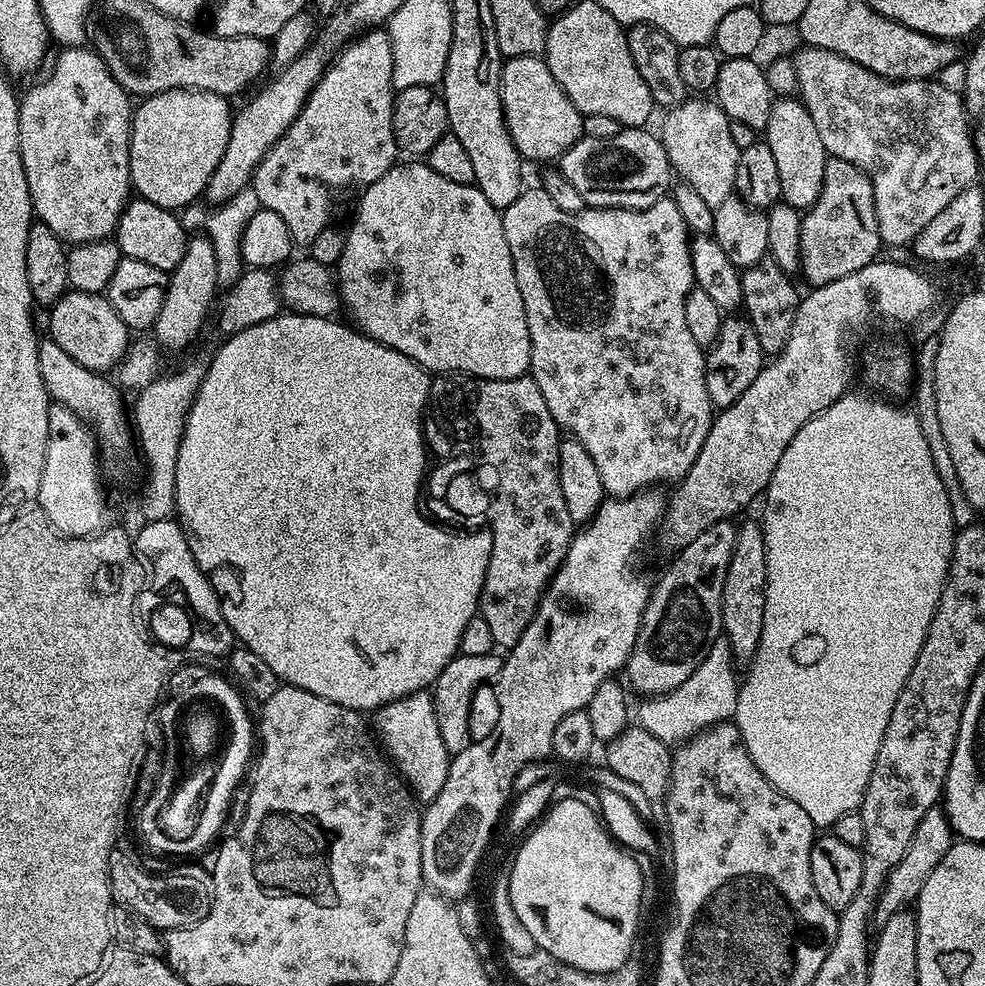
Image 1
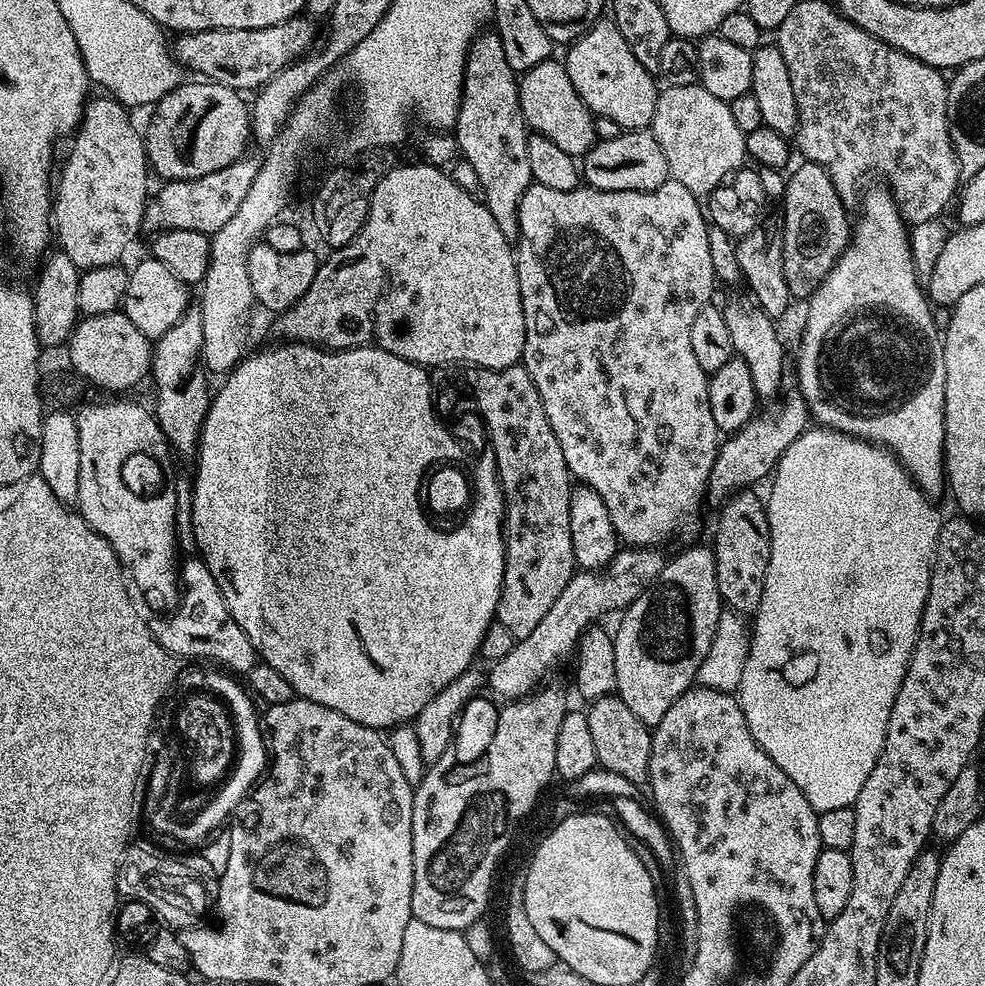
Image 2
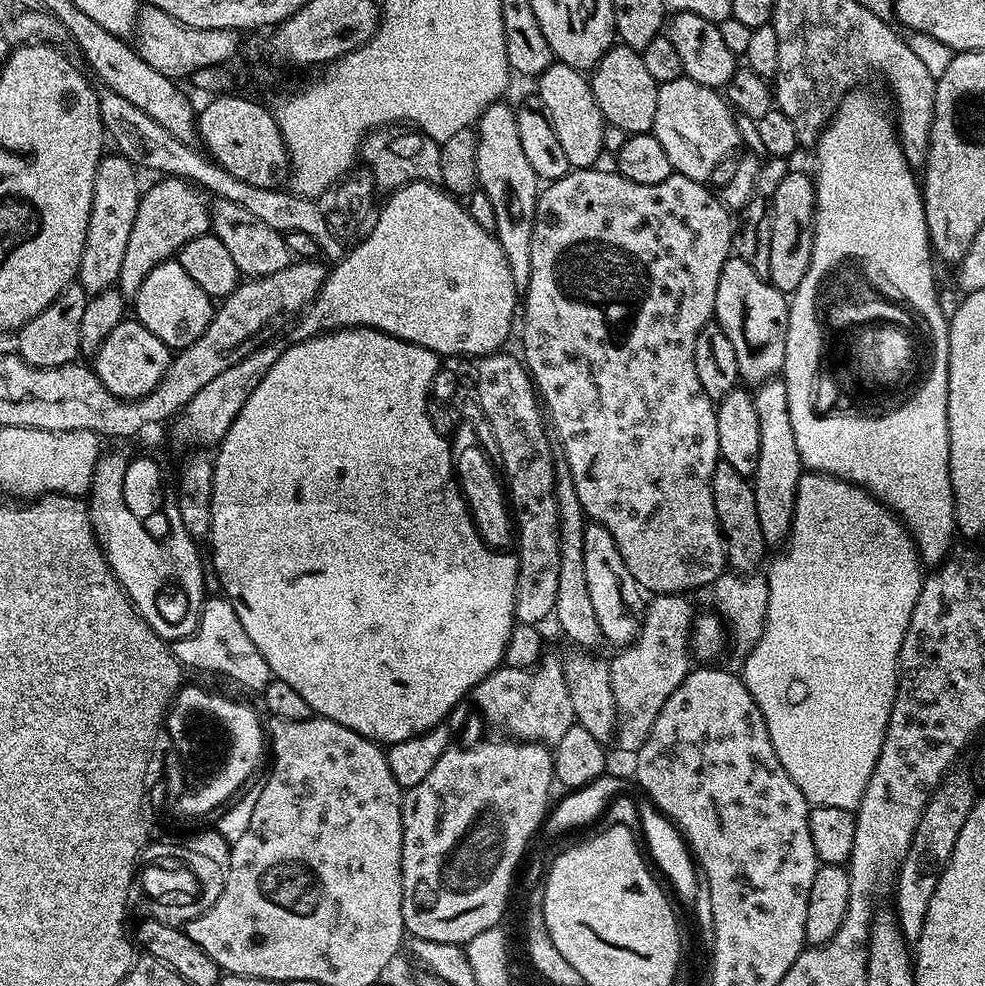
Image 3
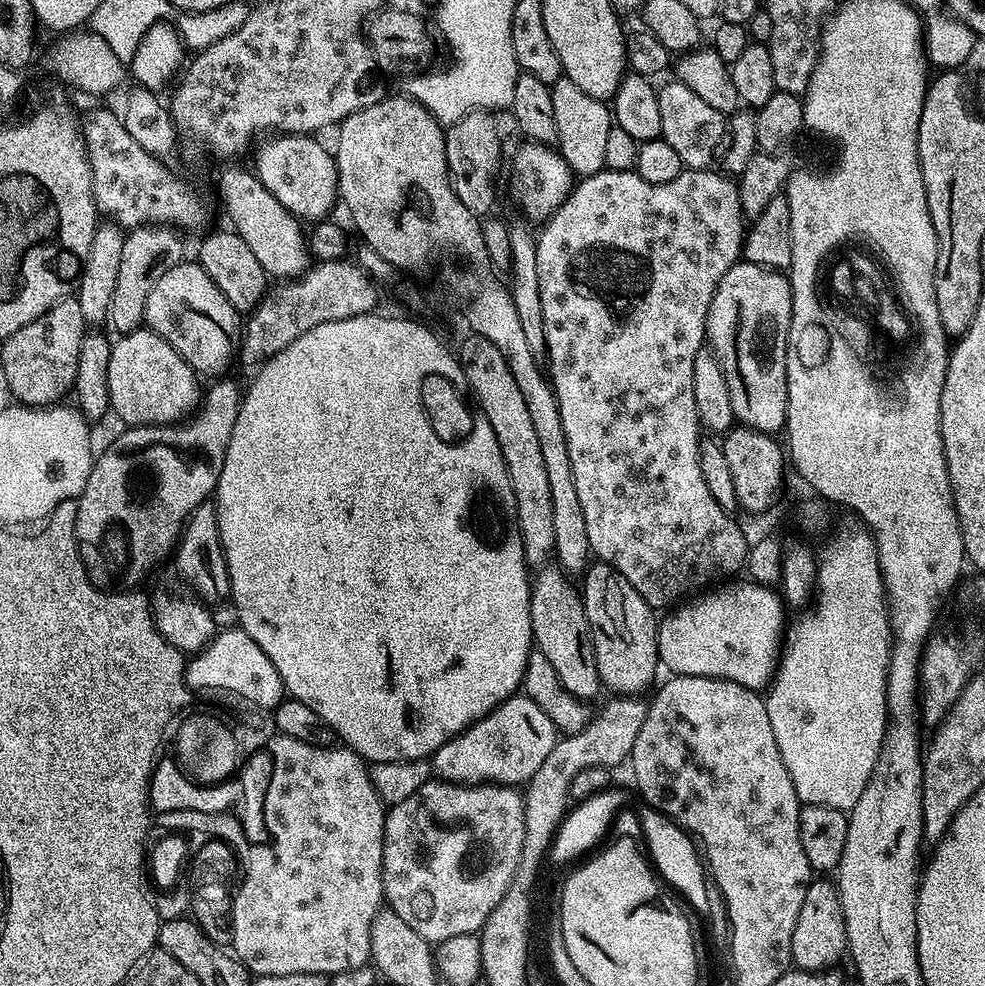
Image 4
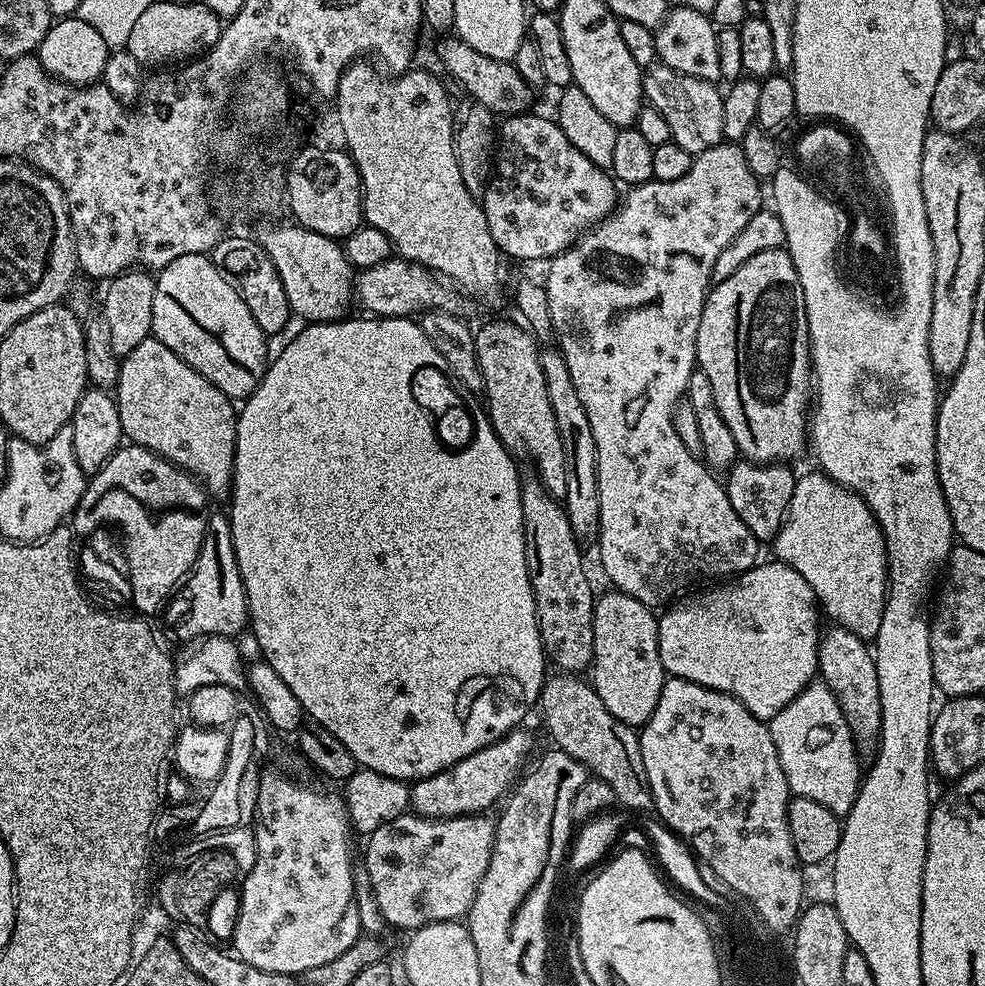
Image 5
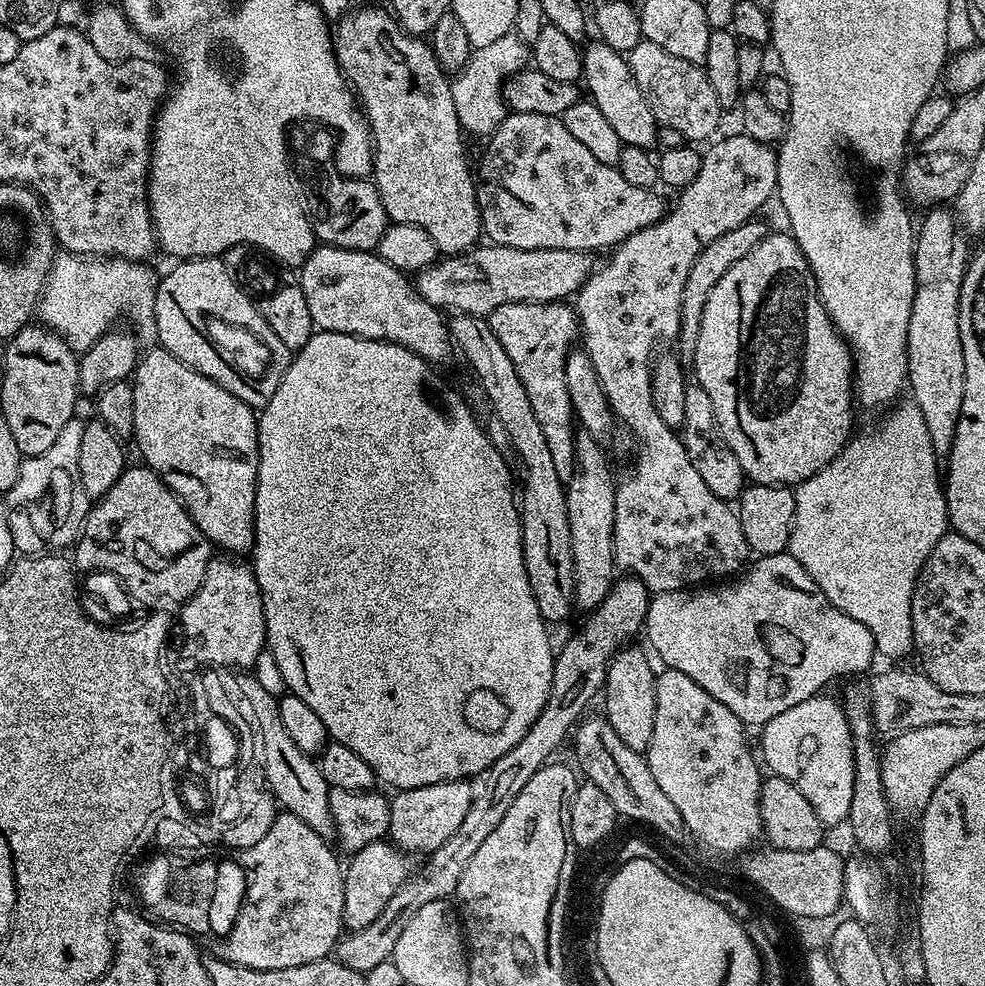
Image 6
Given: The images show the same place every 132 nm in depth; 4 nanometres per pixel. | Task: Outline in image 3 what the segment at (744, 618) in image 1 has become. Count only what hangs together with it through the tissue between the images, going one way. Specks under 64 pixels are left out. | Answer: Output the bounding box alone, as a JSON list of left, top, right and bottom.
[712,460,766,574]

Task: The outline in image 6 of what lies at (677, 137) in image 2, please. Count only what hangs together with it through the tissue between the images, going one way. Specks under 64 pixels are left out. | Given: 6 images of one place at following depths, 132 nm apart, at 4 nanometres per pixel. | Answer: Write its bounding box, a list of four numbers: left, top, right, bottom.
[626,39,722,142]

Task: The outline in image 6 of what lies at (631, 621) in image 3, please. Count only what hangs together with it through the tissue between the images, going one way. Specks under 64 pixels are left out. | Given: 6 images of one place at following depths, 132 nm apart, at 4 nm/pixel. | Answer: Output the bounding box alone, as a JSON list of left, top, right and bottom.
[602,646,656,753]

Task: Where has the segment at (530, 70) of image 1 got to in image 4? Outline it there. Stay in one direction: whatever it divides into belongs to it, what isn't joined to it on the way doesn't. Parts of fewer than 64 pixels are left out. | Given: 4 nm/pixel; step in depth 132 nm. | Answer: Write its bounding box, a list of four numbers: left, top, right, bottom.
[550,75,614,178]

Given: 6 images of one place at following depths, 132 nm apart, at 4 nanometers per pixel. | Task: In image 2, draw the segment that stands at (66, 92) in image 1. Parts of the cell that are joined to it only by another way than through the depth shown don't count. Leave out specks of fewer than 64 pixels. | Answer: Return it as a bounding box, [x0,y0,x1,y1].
[52,94,150,270]

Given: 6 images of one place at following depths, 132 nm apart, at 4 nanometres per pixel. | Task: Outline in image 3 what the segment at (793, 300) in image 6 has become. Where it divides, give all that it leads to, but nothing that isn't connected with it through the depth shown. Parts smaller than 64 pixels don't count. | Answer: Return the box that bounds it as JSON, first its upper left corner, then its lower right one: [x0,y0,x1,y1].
[714,255,789,386]

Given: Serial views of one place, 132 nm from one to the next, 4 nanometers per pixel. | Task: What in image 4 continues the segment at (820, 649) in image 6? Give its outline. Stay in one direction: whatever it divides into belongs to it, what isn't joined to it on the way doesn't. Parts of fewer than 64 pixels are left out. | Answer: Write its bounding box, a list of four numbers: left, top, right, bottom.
[656,582,786,690]

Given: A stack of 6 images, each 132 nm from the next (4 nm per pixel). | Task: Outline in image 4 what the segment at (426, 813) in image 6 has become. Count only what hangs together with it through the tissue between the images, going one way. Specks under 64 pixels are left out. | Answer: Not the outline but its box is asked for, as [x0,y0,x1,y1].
[430,694,558,785]

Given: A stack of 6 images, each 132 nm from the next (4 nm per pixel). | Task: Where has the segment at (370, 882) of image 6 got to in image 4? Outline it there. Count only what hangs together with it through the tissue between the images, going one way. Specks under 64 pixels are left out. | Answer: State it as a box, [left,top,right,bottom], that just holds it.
[384,778,524,946]

